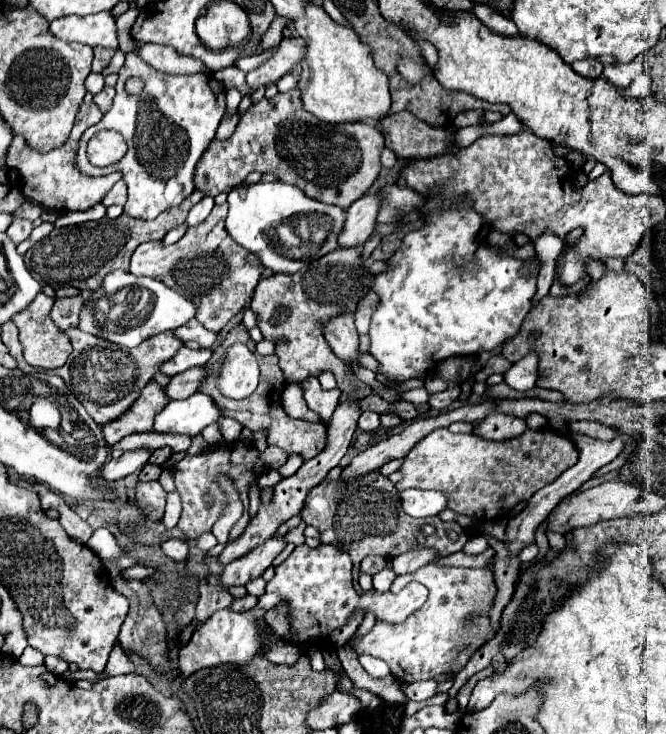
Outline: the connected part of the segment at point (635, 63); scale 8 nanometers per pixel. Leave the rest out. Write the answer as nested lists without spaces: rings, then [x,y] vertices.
[[[638,54],[638,58],[634,58],[628,64],[616,62],[616,64],[610,64],[610,66],[604,66],[604,78],[618,88],[626,88],[634,82],[634,78],[638,74],[644,74],[644,70],[646,70],[644,62],[646,62],[646,56]]]

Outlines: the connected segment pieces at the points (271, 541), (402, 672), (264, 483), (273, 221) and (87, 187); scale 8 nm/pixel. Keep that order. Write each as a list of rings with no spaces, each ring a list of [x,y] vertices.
[[[272,536],[264,544],[250,550],[250,554],[244,554],[242,558],[236,558],[230,562],[220,578],[222,586],[234,586],[234,584],[246,584],[254,576],[262,576],[262,572],[274,562],[274,558],[286,548],[284,536]]]
[[[424,566],[412,574],[400,574],[392,582],[392,590],[402,590],[408,582],[424,584],[430,594],[426,604],[414,612],[406,622],[398,626],[376,624],[364,640],[354,640],[352,646],[356,652],[368,652],[384,660],[396,680],[402,684],[438,678],[440,674],[456,674],[470,656],[484,646],[492,626],[490,612],[496,598],[496,582],[492,570],[476,568],[458,568],[458,566]]]
[[[269,470],[259,477],[258,486],[261,489],[273,487],[282,479],[282,476],[280,476],[280,474],[276,470]]]
[[[280,180],[276,182],[258,182],[258,184],[240,184],[236,188],[232,188],[232,192],[228,194],[227,202],[230,204],[230,212],[226,218],[226,230],[228,234],[246,250],[250,250],[252,254],[258,254],[260,262],[270,268],[274,274],[296,274],[300,268],[304,268],[306,264],[326,256],[328,252],[338,248],[338,234],[344,228],[346,222],[346,210],[332,206],[332,204],[324,204],[318,200],[308,198],[300,188],[292,186],[292,184],[284,184]]]
[[[82,104],[80,112],[76,114],[74,128],[66,140],[66,144],[58,150],[50,150],[46,154],[38,154],[30,150],[24,144],[24,138],[14,136],[10,148],[8,148],[6,164],[8,167],[16,168],[22,177],[22,192],[28,200],[38,202],[42,208],[56,210],[56,212],[84,212],[90,210],[94,204],[102,202],[102,198],[110,192],[110,188],[120,180],[120,174],[114,172],[112,176],[86,176],[78,170],[76,166],[76,150],[78,150],[78,140],[82,132],[102,120],[102,112],[98,110],[96,104]]]

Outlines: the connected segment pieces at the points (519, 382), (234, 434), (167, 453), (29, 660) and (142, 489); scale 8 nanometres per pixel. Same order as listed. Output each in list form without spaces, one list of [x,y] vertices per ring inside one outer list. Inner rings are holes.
[[[530,350],[522,360],[512,364],[512,368],[504,372],[504,384],[518,392],[534,388],[536,378],[538,378],[538,354],[534,350]]]
[[[222,418],[220,430],[222,430],[222,436],[224,436],[226,442],[236,442],[236,440],[238,440],[238,434],[240,434],[240,430],[242,430],[242,426],[240,426],[234,418]]]
[[[158,448],[152,452],[150,456],[150,464],[156,464],[156,466],[164,466],[172,456],[172,450],[170,448]]]
[[[28,646],[22,652],[22,656],[18,658],[18,664],[22,664],[22,666],[38,666],[38,664],[42,664],[42,654],[38,650],[34,650],[34,648]]]
[[[158,480],[138,482],[134,488],[134,502],[144,512],[146,518],[150,518],[152,522],[160,522],[164,516],[166,490],[160,486]]]

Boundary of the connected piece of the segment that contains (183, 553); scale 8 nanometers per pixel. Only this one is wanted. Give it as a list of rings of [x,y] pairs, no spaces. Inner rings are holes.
[[[166,540],[166,542],[162,542],[162,550],[168,558],[172,558],[176,562],[188,560],[188,542],[186,540]]]

